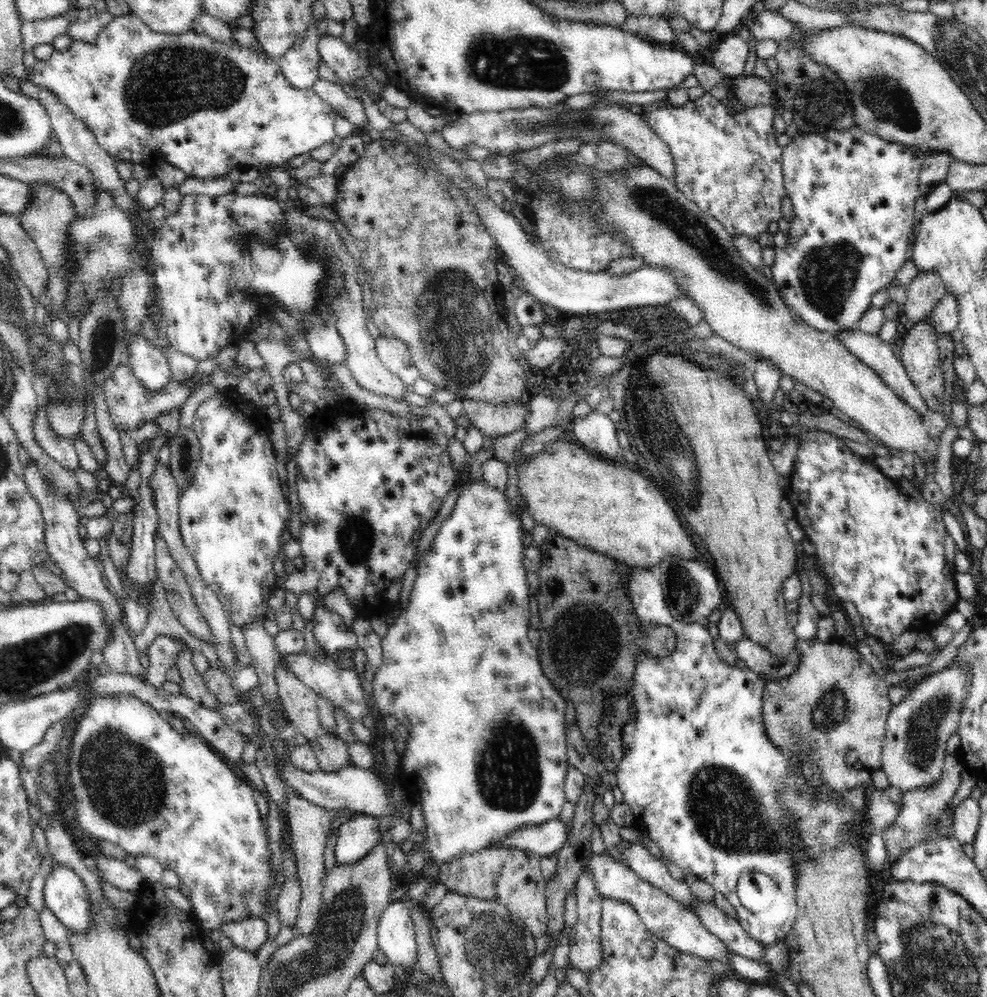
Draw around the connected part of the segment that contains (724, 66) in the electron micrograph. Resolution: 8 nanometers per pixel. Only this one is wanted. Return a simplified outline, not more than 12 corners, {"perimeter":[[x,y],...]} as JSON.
{"perimeter":[[740,36],[720,39],[712,63],[731,77],[742,77],[753,46]]}

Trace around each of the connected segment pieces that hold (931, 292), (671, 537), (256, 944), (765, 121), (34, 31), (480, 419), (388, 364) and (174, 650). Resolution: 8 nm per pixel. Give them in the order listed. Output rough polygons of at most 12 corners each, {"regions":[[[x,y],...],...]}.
{"regions":[[[919,273],[907,285],[901,314],[918,322],[946,294],[936,273]],[[562,438],[518,468],[538,524],[623,566],[704,562],[640,472]],[[263,918],[228,921],[222,935],[254,954],[268,942]],[[774,105],[645,117],[673,182],[732,235],[781,217]],[[61,15],[22,23],[24,51],[52,43],[68,31]],[[466,399],[470,426],[493,439],[523,426],[521,401]],[[379,335],[384,366],[411,387],[421,377],[405,342]],[[158,635],[147,648],[146,682],[162,690],[176,666],[178,640]]]}

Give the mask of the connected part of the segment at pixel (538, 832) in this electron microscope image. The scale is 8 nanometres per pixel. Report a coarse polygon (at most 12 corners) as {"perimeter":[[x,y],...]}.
{"perimeter":[[556,818],[516,829],[500,847],[537,855],[557,853],[570,825]]}

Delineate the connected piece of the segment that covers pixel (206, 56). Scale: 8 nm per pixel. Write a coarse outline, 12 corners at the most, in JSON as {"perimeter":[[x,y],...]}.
{"perimeter":[[134,13],[27,70],[116,160],[188,177],[335,137],[274,57]]}

